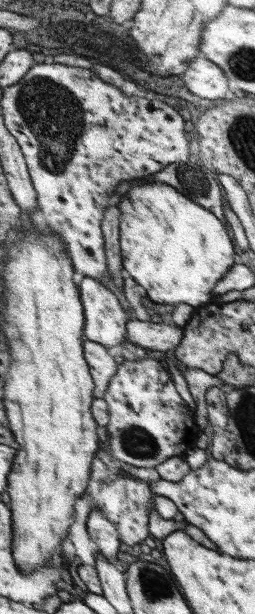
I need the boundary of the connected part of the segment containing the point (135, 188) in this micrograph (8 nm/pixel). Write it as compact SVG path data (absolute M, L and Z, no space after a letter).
M158 181L127 184L118 206L121 208L121 247L125 270L138 286L146 290L149 298L159 305L189 304L193 308L212 302L213 286L235 263L232 242L220 220L205 208L194 204L177 188Z

